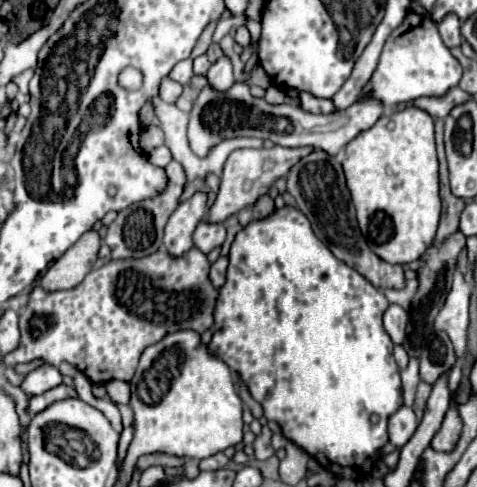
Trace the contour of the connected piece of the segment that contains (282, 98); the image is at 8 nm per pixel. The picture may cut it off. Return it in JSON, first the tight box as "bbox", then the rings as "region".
{"bbox":[264,86,286,104],"region":[[[270,86],[270,88],[266,90],[264,100],[266,100],[268,104],[284,104],[284,102],[286,102],[286,94],[284,94],[284,90],[280,90],[280,88],[276,88],[276,86]]]}

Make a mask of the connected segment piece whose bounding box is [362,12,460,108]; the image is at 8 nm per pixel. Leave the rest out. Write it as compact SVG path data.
M410 12L386 40L380 64L370 82L364 86L362 96L372 92L376 98L384 102L386 108L396 108L400 102L416 100L422 96L444 96L458 82L460 82L460 64L444 46L436 22L428 16L424 18L416 12Z

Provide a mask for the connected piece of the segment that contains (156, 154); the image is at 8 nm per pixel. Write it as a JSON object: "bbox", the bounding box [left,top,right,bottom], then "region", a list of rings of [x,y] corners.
{"bbox":[148,146,172,168],"region":[[[158,146],[158,148],[154,148],[154,150],[148,154],[148,160],[150,160],[150,164],[164,168],[164,166],[172,160],[172,154],[170,154],[170,150],[168,150],[166,146]]]}

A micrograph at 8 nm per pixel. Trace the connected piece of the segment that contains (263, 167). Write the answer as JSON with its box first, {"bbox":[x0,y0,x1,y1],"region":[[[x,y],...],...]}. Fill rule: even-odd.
{"bbox":[208,146,314,222],"region":[[[272,146],[272,148],[246,148],[246,150],[236,150],[228,156],[228,162],[224,166],[220,190],[216,196],[216,202],[208,210],[208,222],[224,222],[228,216],[236,214],[244,206],[252,206],[266,190],[278,180],[280,176],[286,176],[290,168],[304,156],[308,156],[314,148],[284,148],[284,146]]]}

